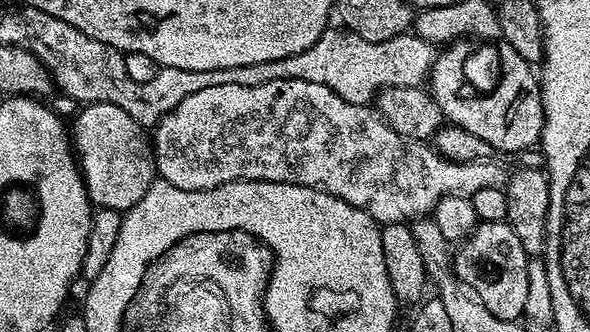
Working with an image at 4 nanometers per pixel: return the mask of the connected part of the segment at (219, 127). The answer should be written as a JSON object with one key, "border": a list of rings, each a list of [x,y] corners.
{"border":[[[280,79],[279,81],[267,81],[263,85],[211,85],[211,89],[199,89],[199,93],[191,93],[191,97],[187,97],[183,101],[179,101],[179,105],[175,105],[175,109],[171,113],[167,113],[163,116],[157,124],[155,124],[155,130],[152,132],[151,142],[153,144],[153,163],[157,166],[157,175],[160,178],[165,179],[171,185],[175,185],[177,189],[187,189],[188,191],[206,191],[207,189],[213,189],[224,183],[234,183],[240,179],[246,179],[247,181],[267,181],[268,183],[290,183],[291,185],[303,185],[304,187],[314,187],[320,191],[325,191],[328,195],[337,195],[343,201],[347,201],[351,205],[355,205],[361,211],[366,211],[370,217],[376,219],[378,224],[386,225],[385,223],[401,223],[406,221],[412,221],[418,217],[428,216],[435,209],[435,205],[445,195],[467,195],[472,196],[475,193],[475,189],[487,189],[488,187],[504,187],[507,182],[507,171],[504,171],[499,164],[495,163],[492,158],[471,160],[466,163],[457,163],[455,160],[449,160],[442,156],[440,152],[434,149],[428,142],[418,141],[416,139],[408,139],[403,137],[399,133],[395,133],[395,129],[391,129],[391,125],[387,125],[385,120],[377,114],[376,110],[369,105],[355,105],[351,101],[343,101],[343,97],[339,97],[339,93],[335,93],[331,89],[327,89],[327,85],[315,85],[311,81],[299,81],[298,79]]]}

